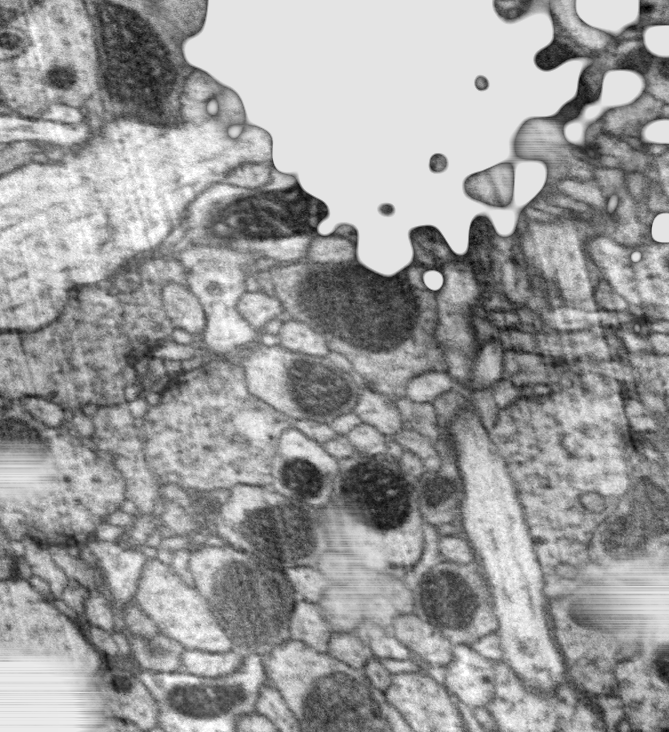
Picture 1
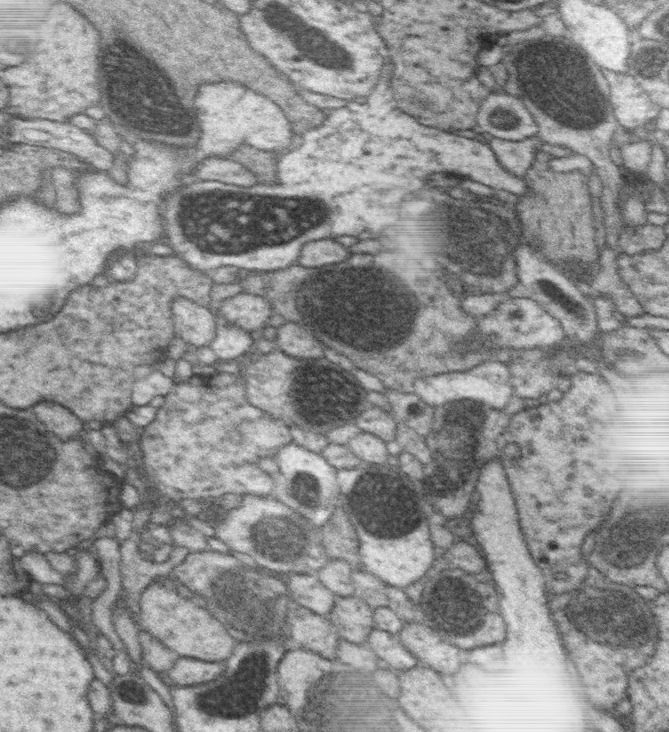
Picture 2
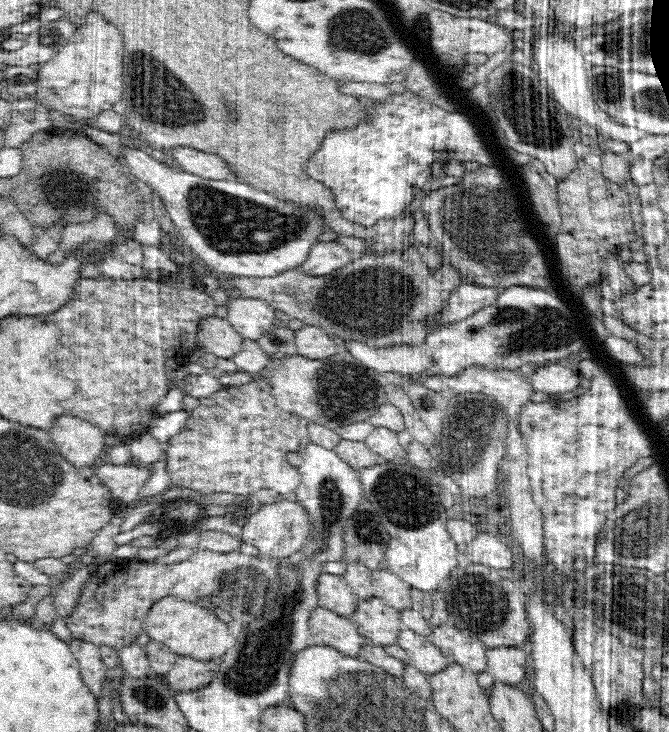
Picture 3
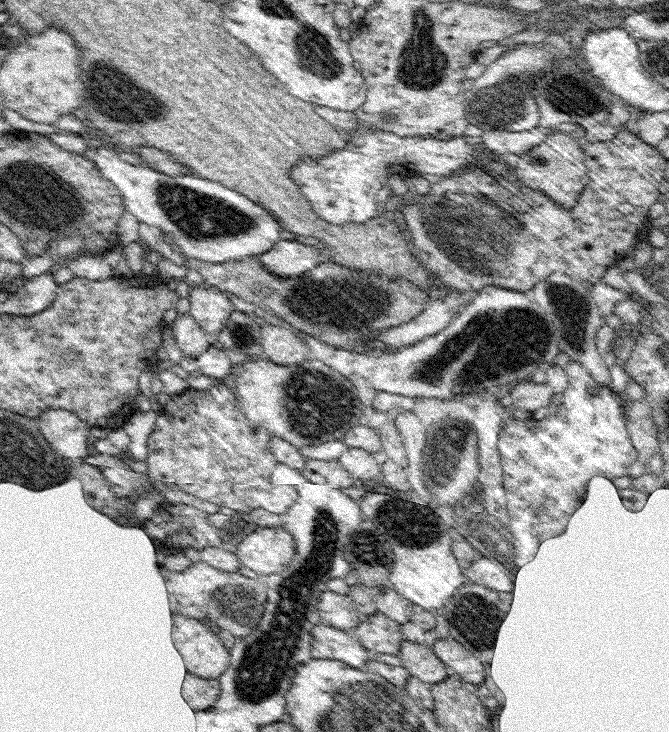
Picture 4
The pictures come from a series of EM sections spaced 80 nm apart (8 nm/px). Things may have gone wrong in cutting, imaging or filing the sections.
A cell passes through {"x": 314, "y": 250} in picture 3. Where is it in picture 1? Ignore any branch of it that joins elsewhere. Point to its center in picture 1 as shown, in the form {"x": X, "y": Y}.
{"x": 327, "y": 249}

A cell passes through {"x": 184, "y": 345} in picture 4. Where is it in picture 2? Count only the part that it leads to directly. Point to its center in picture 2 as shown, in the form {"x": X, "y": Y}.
{"x": 195, "y": 325}

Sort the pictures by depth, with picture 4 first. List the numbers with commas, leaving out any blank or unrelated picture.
4, 3, 2, 1

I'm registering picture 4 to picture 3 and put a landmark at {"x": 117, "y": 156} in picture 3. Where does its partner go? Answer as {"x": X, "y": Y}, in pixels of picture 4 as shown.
{"x": 82, "y": 158}

